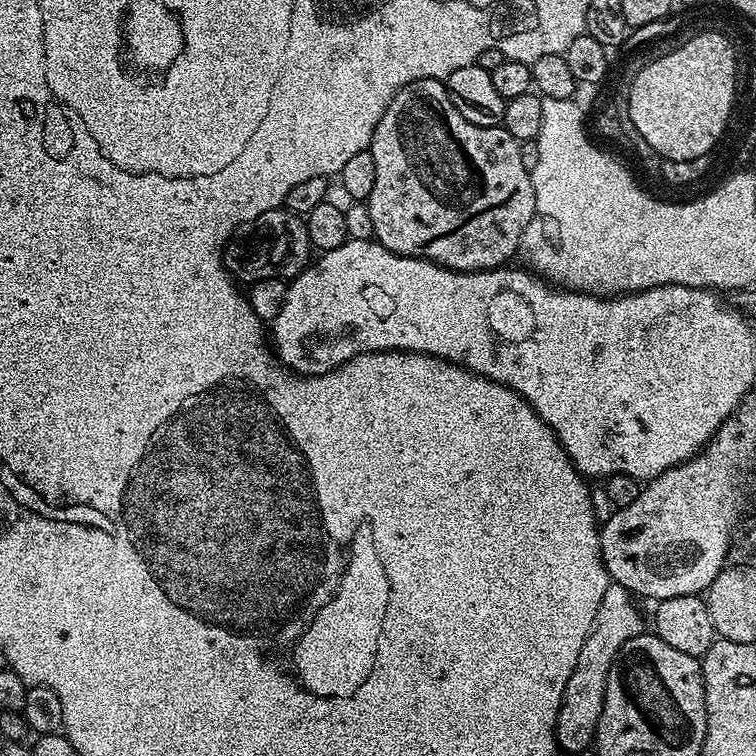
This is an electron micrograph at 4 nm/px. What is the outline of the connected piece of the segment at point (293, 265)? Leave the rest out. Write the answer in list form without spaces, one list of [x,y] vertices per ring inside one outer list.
[[[283,206],[266,210],[266,214],[258,214],[258,218],[237,228],[224,243],[224,269],[232,276],[233,281],[244,286],[262,278],[292,281],[302,269],[308,267],[314,252],[304,221],[305,217],[295,216]]]

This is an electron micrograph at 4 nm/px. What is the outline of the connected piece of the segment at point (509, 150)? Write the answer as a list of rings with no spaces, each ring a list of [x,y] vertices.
[[[415,80],[394,94],[390,106],[382,114],[378,126],[374,130],[374,138],[370,151],[374,158],[374,190],[370,190],[367,206],[370,210],[370,222],[374,222],[374,239],[376,243],[386,246],[399,256],[413,256],[419,260],[429,260],[431,264],[440,264],[443,268],[453,268],[456,272],[481,272],[491,268],[502,268],[509,263],[512,255],[520,252],[520,239],[530,226],[530,218],[534,214],[534,186],[532,173],[522,167],[522,158],[518,155],[520,141],[514,139],[504,127],[487,128],[474,126],[474,122],[466,122],[462,114],[450,102],[445,81]]]

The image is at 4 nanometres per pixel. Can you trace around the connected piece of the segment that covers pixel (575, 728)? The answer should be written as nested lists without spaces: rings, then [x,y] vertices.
[[[609,583],[606,594],[602,594],[602,606],[598,606],[594,626],[582,646],[582,654],[578,654],[574,674],[570,674],[570,682],[566,682],[566,690],[562,694],[556,723],[556,743],[560,745],[561,753],[584,752],[593,747],[598,722],[602,718],[606,682],[616,655],[622,650],[622,646],[626,646],[626,642],[630,642],[630,638],[645,631],[644,620],[635,603],[637,601],[632,593],[627,592],[620,584]]]

